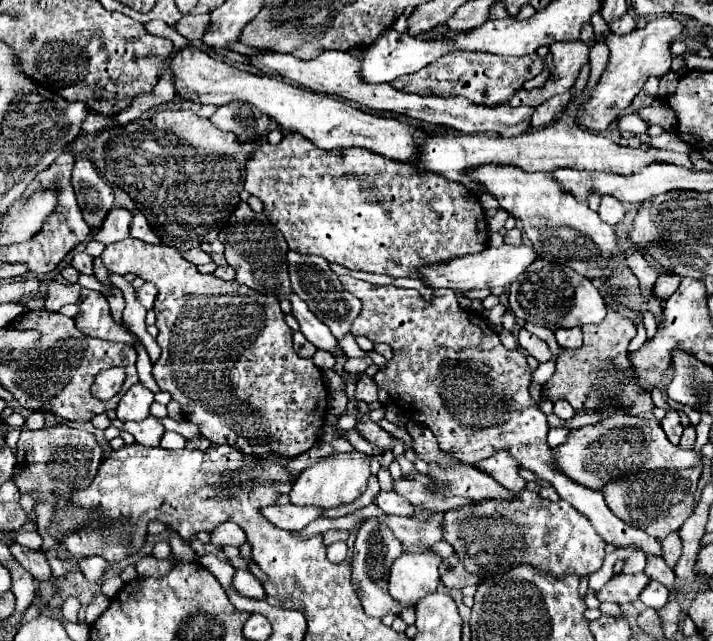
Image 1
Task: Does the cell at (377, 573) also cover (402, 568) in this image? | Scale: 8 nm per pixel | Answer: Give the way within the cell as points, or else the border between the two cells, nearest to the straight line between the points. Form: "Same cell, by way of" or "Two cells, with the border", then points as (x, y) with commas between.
Two cells, with the border (404, 551), (393, 562), (391, 569), (388, 571), (387, 590), (395, 600), (398, 600), (405, 606)

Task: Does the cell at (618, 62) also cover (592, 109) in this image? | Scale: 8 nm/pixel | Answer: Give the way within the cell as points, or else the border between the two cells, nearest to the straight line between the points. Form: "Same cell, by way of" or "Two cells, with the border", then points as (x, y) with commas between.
Same cell, by way of (610, 87)

